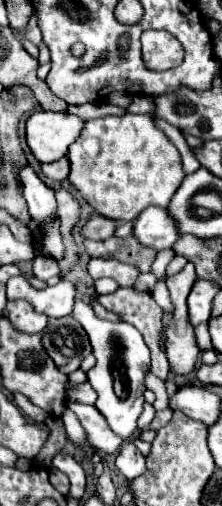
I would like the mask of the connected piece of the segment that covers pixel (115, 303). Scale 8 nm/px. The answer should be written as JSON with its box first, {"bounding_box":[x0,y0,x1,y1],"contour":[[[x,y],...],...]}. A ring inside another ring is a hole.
{"bounding_box":[96,289,170,381],"contour":[[[118,289],[110,295],[98,295],[96,299],[108,311],[120,313],[124,321],[132,323],[142,333],[146,345],[152,351],[150,371],[166,381],[170,369],[162,345],[162,309],[154,297],[150,293],[138,293],[134,289]]]}

